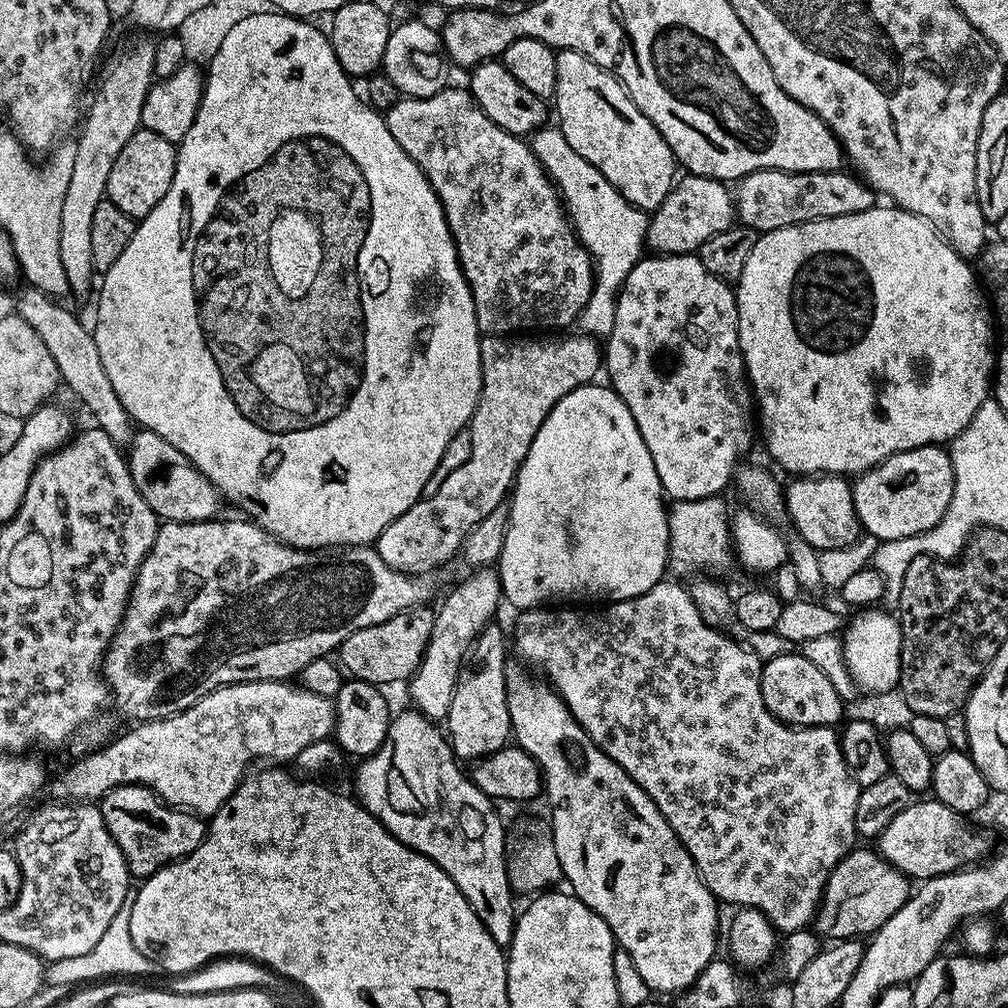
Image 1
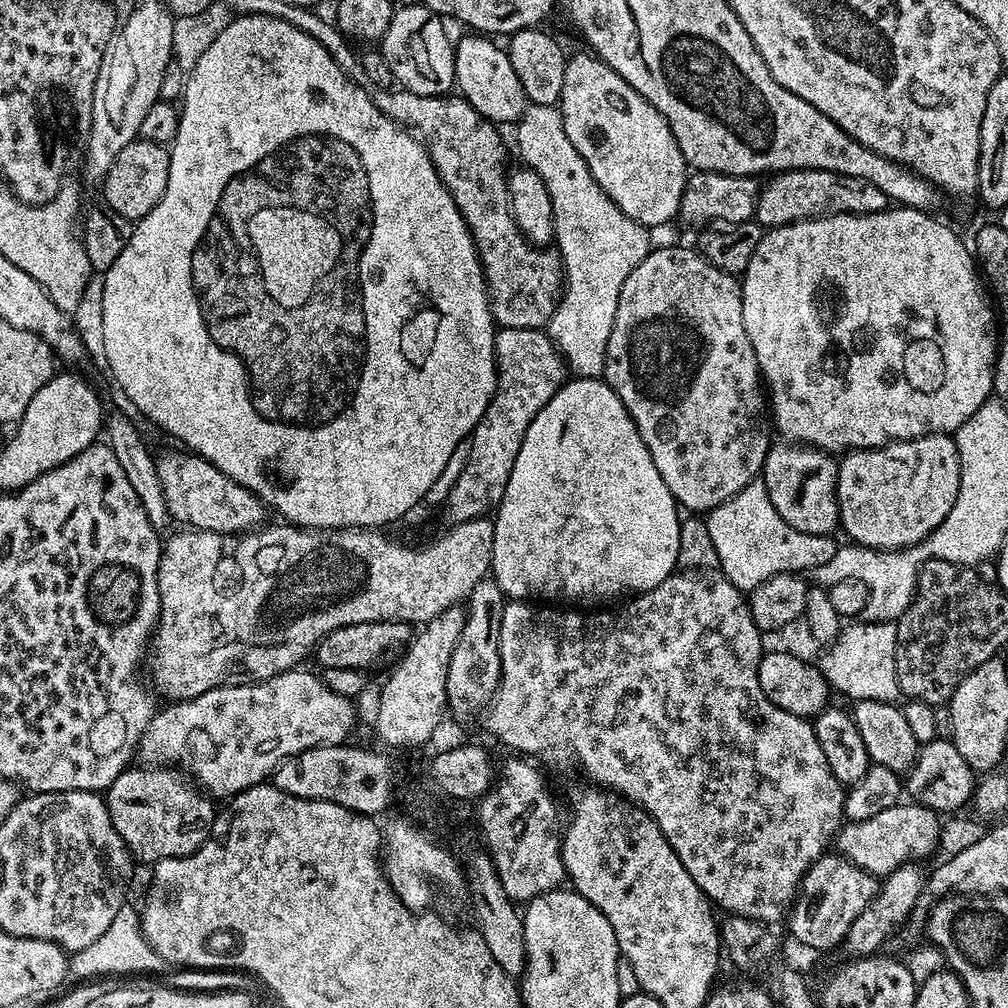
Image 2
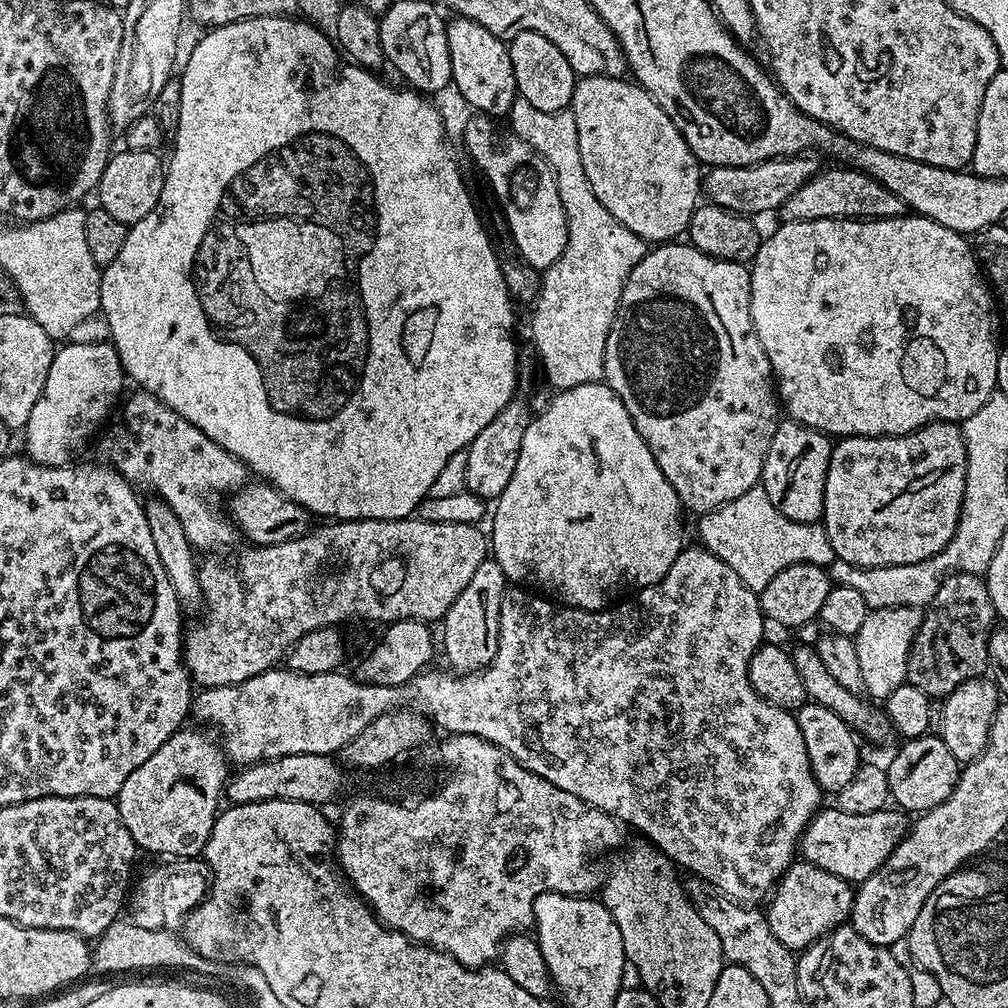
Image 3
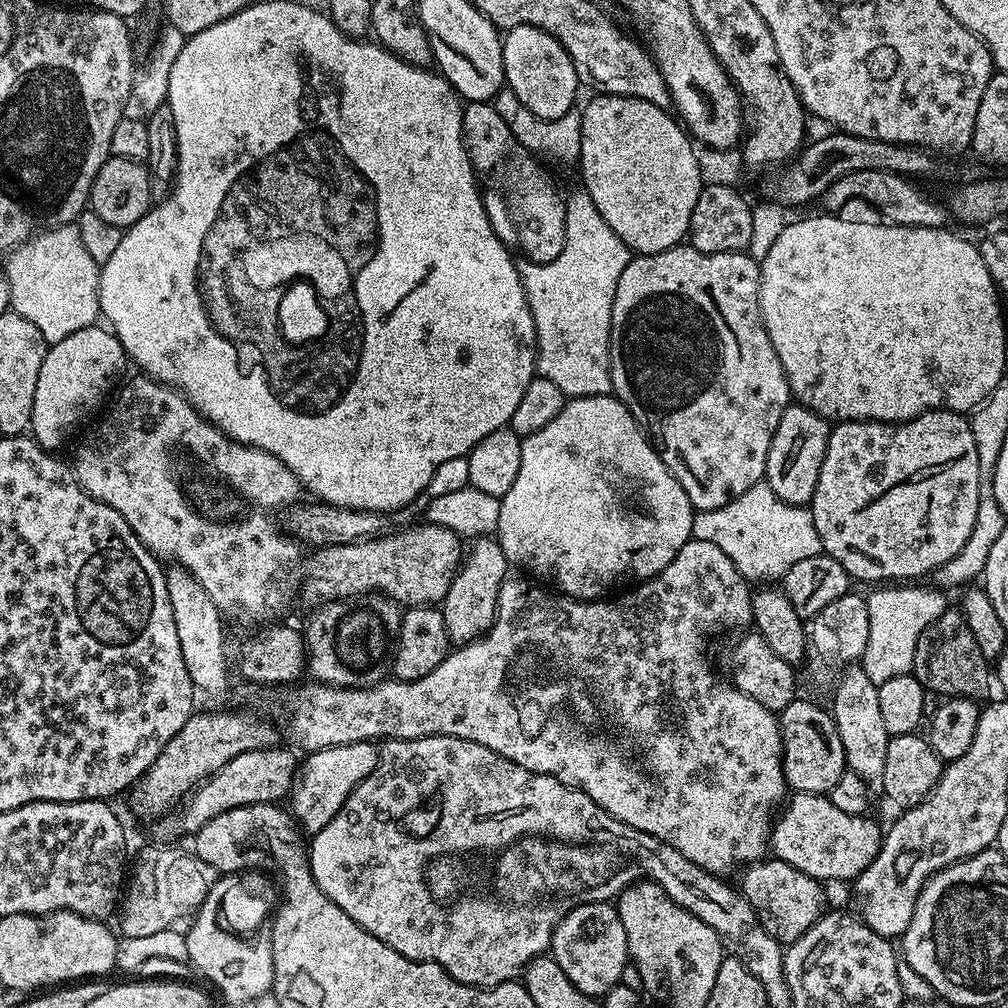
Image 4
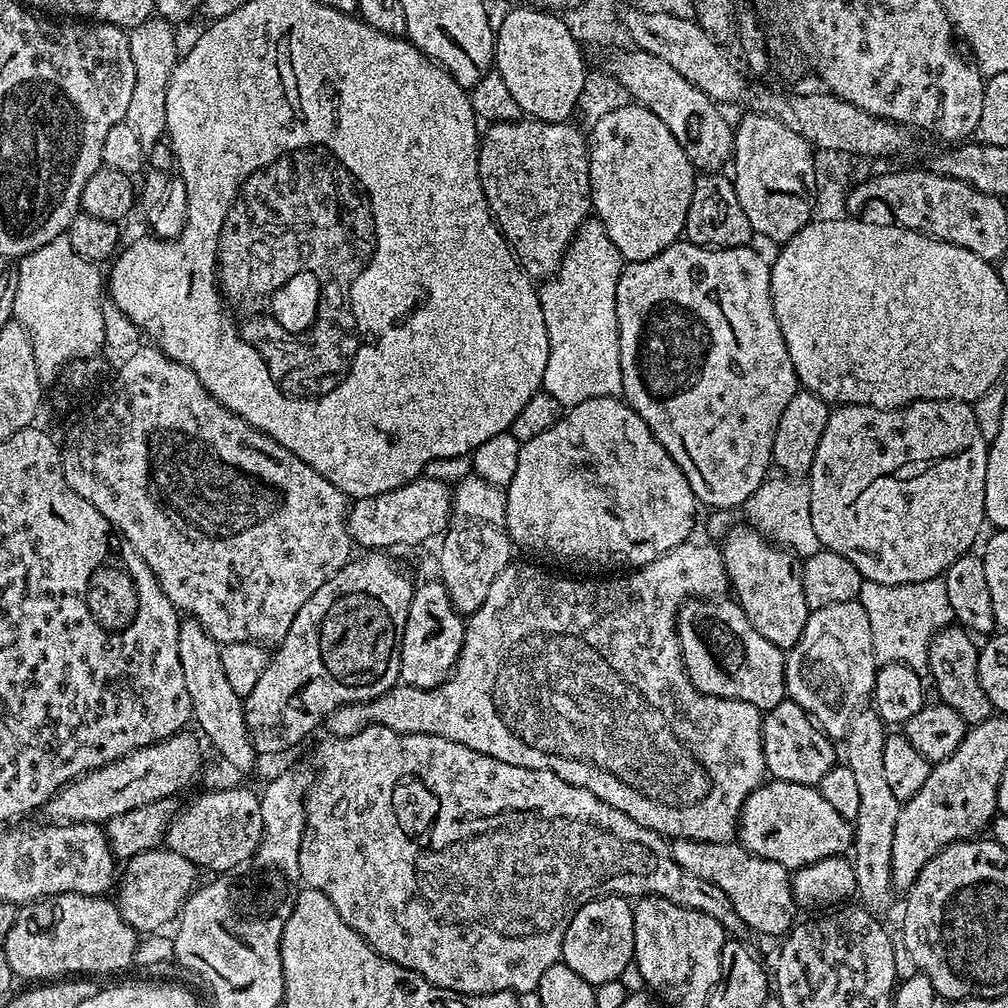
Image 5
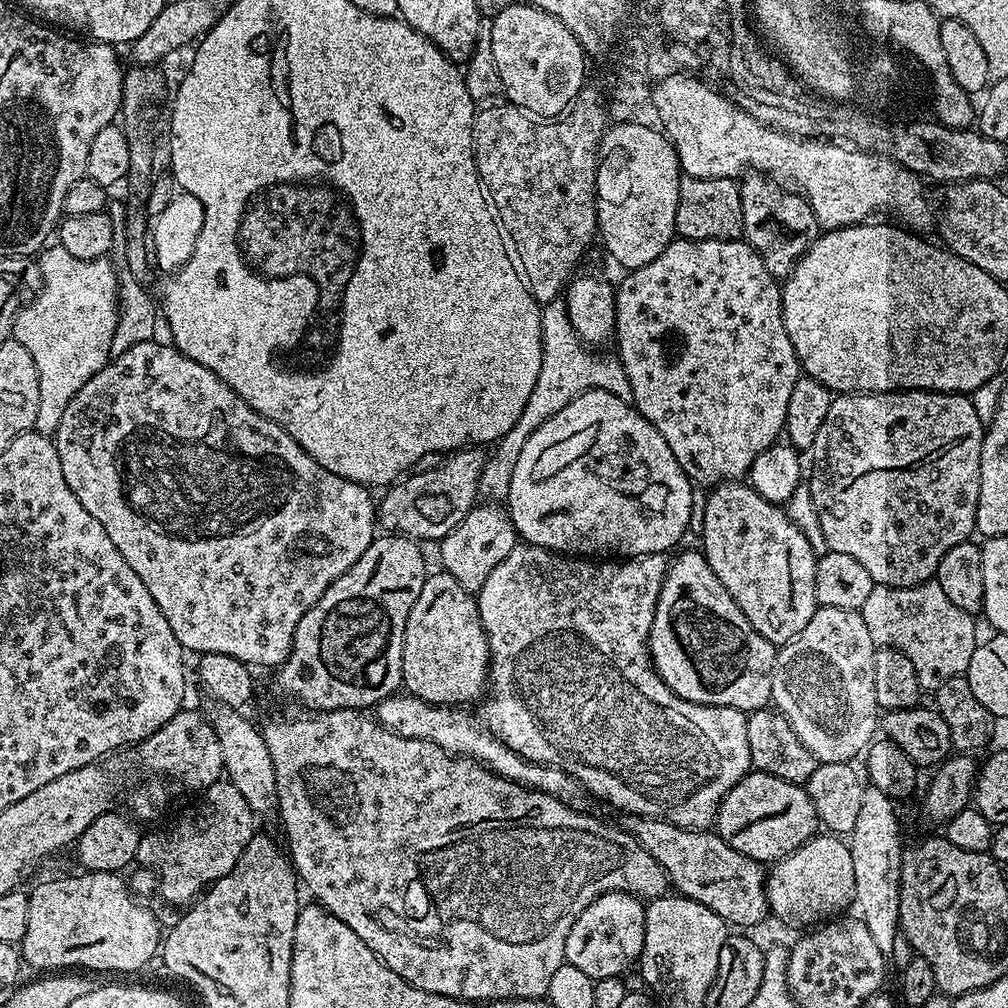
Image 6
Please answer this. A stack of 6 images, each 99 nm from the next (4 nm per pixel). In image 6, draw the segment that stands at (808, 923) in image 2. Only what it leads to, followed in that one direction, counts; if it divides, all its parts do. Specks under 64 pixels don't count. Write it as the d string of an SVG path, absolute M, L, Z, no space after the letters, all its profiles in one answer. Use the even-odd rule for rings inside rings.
M629 815L625 820L628 821L623 821L624 831L648 851L658 866L662 866L669 885L679 895L702 902L702 906L722 917L725 924L737 924L740 930L752 930L748 928L769 919L768 895L764 885L766 868L760 861L734 850L712 830L679 828L652 816Z

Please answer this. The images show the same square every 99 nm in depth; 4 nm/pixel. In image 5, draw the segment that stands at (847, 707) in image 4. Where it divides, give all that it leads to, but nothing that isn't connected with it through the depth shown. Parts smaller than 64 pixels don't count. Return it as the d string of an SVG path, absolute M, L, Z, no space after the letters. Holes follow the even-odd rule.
M875 709L857 711L844 737L842 754L844 762L853 771L858 791L858 814L852 821L853 847L852 861L855 870L857 897L862 898L863 907L876 916L882 916L892 902L894 889L890 854L893 850L894 829L902 802L891 793L887 785L886 768L883 765L886 726Z

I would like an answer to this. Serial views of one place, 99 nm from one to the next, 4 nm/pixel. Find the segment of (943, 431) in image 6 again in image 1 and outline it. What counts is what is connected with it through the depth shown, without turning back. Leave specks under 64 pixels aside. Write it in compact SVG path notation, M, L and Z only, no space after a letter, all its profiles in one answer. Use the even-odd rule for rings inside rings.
M927 444L921 448L915 448L914 450L906 450L905 452L899 452L894 454L890 458L883 460L881 464L876 464L872 467L869 472L859 473L855 477L854 483L852 484L852 497L854 498L854 510L858 514L860 519L861 529L865 533L870 535L876 535L881 540L897 540L898 538L906 538L907 536L913 536L914 534L922 534L926 530L931 528L938 523L942 518L942 514L946 514L946 506L950 506L950 498L954 494L954 470L952 469L952 457L943 447Z

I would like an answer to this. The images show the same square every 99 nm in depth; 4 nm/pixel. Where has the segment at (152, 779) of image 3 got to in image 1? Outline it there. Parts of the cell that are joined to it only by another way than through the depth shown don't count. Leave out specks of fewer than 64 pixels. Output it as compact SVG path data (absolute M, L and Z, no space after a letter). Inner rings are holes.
M119 784L99 801L98 807L106 822L106 830L122 850L128 871L133 877L155 876L159 868L190 855L206 835L201 817L164 803L143 784Z

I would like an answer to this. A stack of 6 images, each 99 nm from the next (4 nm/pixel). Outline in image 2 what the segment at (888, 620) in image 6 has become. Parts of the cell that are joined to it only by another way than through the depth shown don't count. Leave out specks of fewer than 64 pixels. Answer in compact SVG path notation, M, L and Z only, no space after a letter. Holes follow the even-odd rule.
M848 622L835 641L823 649L818 667L833 693L849 696L849 701L869 700L896 704L901 699L896 669L898 634L895 623Z

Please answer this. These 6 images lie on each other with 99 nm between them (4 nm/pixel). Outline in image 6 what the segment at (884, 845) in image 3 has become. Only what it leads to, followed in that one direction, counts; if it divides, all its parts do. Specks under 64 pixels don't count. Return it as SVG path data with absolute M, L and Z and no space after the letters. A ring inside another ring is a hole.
M753 770L720 799L714 831L734 850L771 866L817 835L818 821L807 787Z

